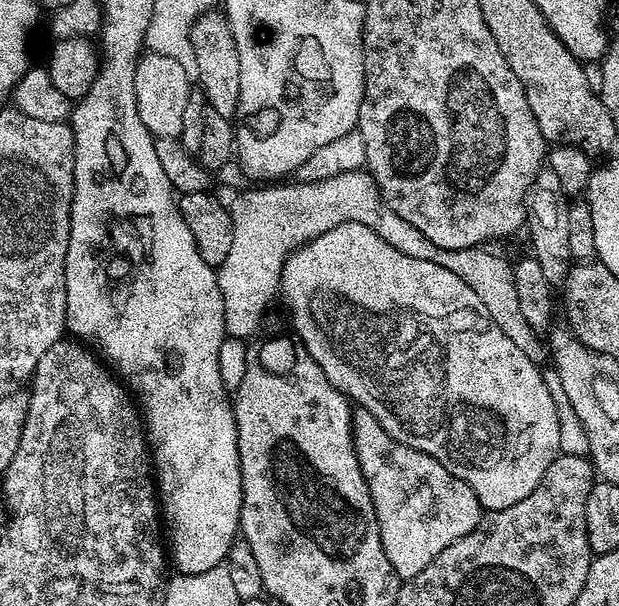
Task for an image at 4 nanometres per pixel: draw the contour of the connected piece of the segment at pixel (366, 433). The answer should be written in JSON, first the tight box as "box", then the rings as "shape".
{"box":[351,409,481,580],"shape":[[[367,409],[352,412],[351,434],[373,499],[385,555],[400,580],[411,580],[450,543],[478,527],[481,506],[477,495],[469,483],[446,471],[437,459],[393,439]]]}

